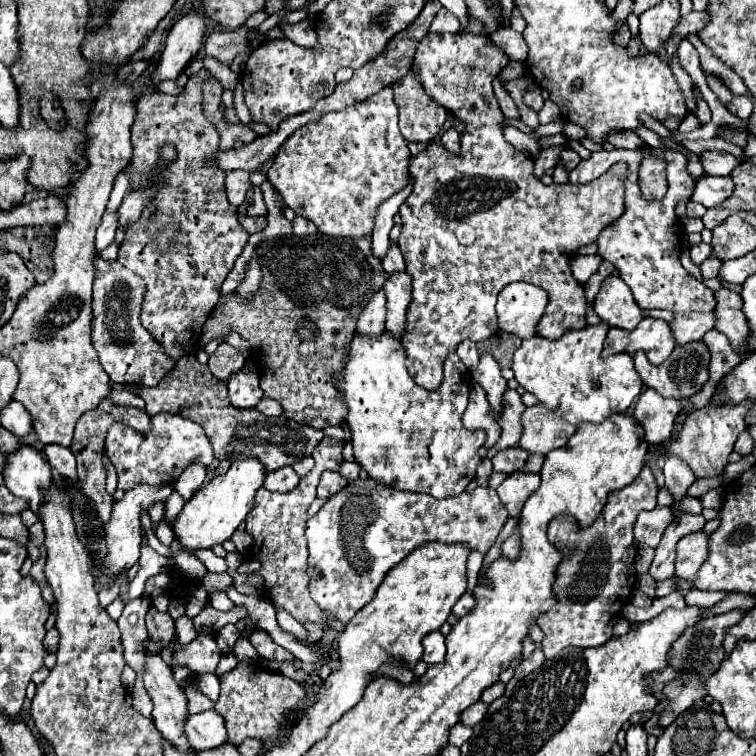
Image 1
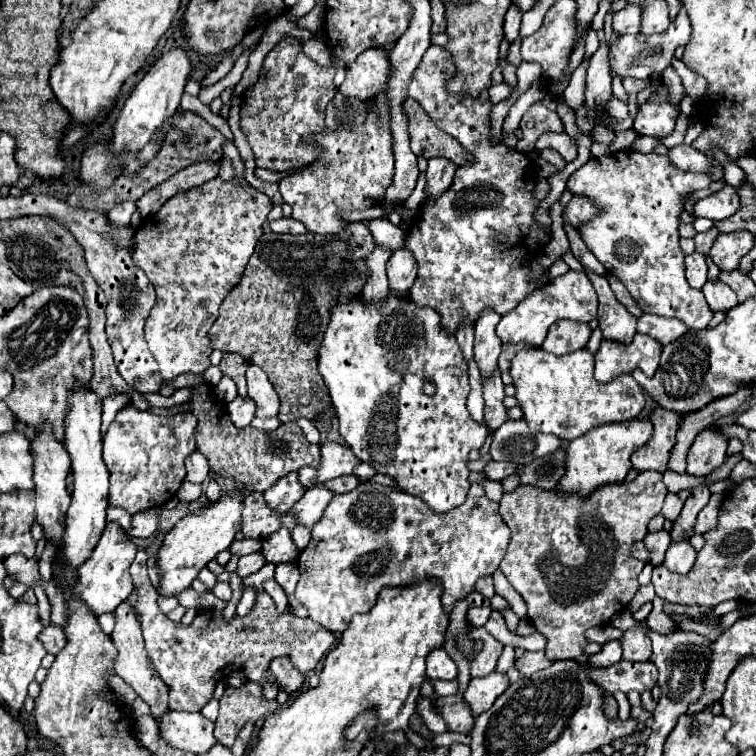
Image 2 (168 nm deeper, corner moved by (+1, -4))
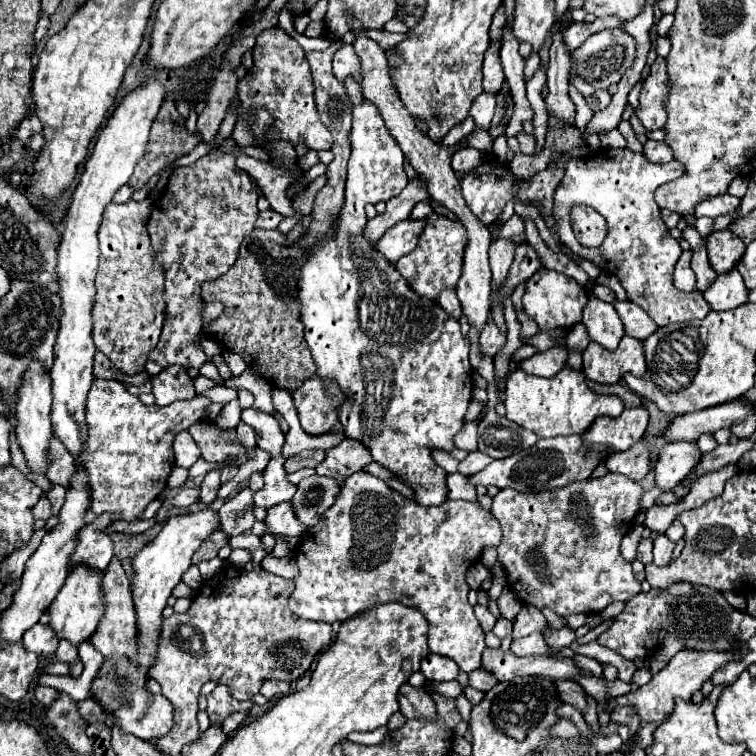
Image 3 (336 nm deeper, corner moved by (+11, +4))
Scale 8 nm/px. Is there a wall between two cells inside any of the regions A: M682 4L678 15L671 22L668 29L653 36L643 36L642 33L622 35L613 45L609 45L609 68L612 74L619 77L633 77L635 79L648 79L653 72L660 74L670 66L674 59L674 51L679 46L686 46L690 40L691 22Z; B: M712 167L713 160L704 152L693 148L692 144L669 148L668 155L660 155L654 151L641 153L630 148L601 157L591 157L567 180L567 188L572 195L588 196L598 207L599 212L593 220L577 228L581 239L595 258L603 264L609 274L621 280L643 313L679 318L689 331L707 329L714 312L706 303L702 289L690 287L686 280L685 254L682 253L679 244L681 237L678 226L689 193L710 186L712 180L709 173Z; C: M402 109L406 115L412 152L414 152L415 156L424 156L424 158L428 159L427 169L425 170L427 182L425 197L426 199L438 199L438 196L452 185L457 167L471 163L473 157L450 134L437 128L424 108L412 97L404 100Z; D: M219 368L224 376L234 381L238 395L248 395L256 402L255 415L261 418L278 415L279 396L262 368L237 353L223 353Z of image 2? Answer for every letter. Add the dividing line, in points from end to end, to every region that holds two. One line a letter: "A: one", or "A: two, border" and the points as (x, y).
A: one
B: two, border (668, 155), (669, 160), (681, 169), (708, 174)
C: two, border (428, 159), (444, 155), (457, 166)
D: two, border (249, 363), (244, 372), (247, 394)

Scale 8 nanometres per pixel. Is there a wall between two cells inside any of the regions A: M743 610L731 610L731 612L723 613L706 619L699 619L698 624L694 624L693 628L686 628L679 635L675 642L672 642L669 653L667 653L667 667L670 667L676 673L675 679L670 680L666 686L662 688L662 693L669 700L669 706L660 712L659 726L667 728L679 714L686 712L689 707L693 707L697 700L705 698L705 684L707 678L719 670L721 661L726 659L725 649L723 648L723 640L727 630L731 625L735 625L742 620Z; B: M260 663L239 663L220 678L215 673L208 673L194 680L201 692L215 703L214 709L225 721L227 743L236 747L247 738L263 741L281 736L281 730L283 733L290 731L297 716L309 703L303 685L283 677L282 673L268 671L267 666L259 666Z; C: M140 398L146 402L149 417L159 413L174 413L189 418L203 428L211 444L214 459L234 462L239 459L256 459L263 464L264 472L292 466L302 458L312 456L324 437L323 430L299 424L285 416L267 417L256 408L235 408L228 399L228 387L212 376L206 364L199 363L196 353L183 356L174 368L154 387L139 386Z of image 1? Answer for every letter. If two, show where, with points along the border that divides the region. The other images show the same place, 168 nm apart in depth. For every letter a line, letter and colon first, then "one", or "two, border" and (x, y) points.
A: one
B: two, border (220, 678), (219, 696), (215, 703)
C: one

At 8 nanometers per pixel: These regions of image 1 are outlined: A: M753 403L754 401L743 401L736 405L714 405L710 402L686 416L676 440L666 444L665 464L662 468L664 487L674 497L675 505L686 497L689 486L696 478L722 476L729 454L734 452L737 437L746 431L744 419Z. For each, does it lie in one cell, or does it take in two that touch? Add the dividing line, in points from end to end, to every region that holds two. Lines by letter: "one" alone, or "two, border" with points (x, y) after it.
A: two, border (666, 455), (678, 455), (696, 477)

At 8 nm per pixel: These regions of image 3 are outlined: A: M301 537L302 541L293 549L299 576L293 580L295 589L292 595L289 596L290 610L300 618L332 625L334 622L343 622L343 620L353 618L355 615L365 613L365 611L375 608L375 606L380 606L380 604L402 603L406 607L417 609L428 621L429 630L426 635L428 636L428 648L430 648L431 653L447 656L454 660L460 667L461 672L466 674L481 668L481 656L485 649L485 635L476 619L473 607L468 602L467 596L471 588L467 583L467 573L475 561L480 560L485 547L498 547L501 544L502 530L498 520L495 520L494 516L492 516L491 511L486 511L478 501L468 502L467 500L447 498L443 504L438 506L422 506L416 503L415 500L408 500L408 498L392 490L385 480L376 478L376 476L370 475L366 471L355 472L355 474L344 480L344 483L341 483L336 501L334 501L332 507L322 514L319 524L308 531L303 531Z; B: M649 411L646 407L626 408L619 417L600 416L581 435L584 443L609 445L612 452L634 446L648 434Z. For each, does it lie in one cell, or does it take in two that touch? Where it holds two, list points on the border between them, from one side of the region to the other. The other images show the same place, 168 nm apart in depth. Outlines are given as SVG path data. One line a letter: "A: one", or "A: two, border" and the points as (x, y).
A: one
B: one

